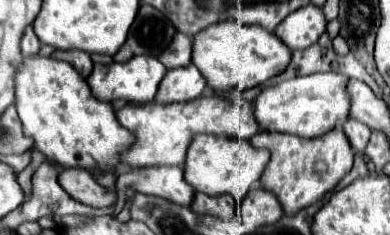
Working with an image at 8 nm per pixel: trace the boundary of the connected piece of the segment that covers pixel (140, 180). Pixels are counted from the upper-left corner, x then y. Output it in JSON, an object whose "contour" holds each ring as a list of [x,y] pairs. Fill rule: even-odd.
{"contour":[[[151,166],[129,170],[117,178],[117,188],[119,190],[133,188],[135,192],[159,196],[181,206],[189,206],[195,194],[193,186],[187,184],[181,166]]]}

